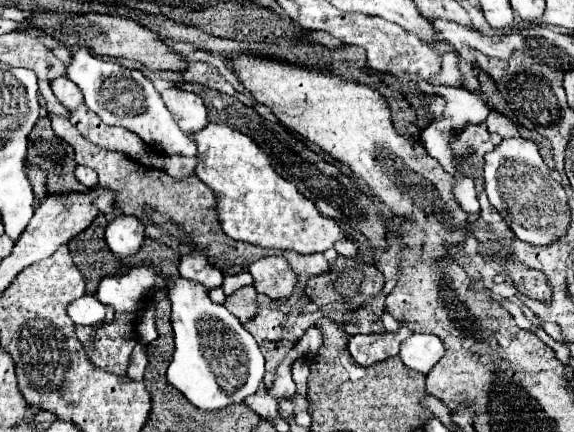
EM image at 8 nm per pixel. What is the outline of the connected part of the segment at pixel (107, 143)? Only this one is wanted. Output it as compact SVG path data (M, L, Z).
M84 104L70 112L70 122L80 130L80 134L84 138L90 138L92 144L96 144L100 148L126 152L126 156L132 156L132 160L136 160L136 162L140 162L144 166L154 166L154 168L162 168L164 166L164 156L158 154L158 152L152 152L140 140L140 136L136 136L134 132L130 132L126 128L106 126Z

